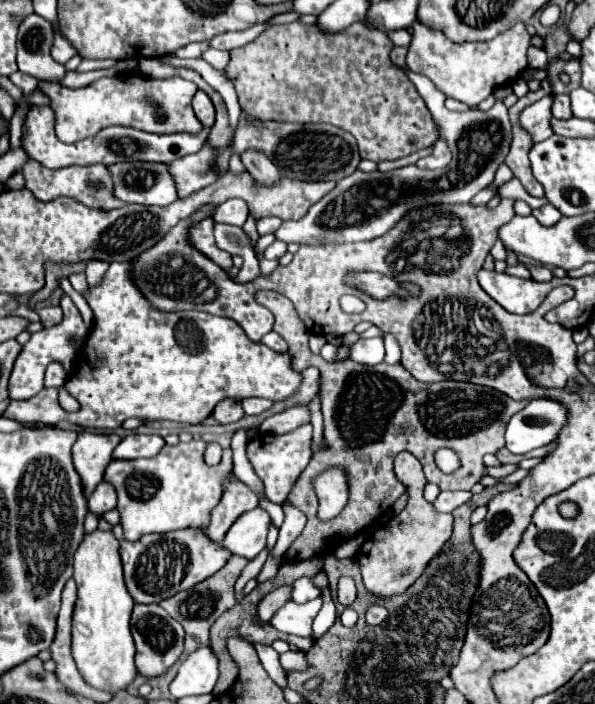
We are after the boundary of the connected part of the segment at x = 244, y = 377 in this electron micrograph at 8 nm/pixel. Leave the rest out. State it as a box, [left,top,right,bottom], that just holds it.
[4,263,300,429]

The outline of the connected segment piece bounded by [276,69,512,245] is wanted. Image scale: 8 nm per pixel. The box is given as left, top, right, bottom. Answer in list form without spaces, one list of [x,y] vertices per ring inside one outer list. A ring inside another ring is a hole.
[[[406,71],[410,81],[416,85],[418,93],[426,101],[432,119],[436,121],[438,133],[444,135],[450,151],[452,161],[444,169],[428,171],[418,167],[402,167],[396,171],[374,171],[362,173],[354,171],[350,177],[338,181],[338,185],[322,197],[316,205],[308,209],[308,213],[298,221],[284,221],[276,231],[276,237],[284,243],[298,243],[298,245],[336,245],[336,243],[358,243],[358,241],[372,241],[386,235],[396,223],[414,209],[422,209],[426,205],[462,205],[468,203],[478,191],[488,187],[494,181],[494,173],[498,165],[504,161],[512,131],[508,121],[508,109],[502,103],[502,97],[508,95],[512,89],[510,85],[496,89],[496,105],[488,111],[480,111],[470,107],[464,113],[448,111],[444,107],[444,93],[422,75]],[[482,137],[482,147],[478,145]]]

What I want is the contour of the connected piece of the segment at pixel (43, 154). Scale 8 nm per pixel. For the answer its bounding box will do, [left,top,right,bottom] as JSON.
[22,105,208,169]

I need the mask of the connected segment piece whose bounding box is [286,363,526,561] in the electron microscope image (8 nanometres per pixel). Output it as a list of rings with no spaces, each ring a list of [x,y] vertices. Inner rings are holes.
[[[378,363],[376,367],[366,365],[366,373],[320,373],[320,377],[326,449],[312,457],[308,469],[300,475],[288,495],[292,505],[308,517],[304,531],[286,551],[288,561],[332,553],[340,543],[370,527],[382,511],[388,511],[402,495],[402,485],[394,475],[394,457],[400,451],[410,451],[420,459],[428,481],[436,481],[442,491],[472,489],[488,475],[482,457],[504,447],[504,431],[510,417],[526,405],[526,401],[514,401],[496,389],[472,383],[422,383],[402,365],[388,363]],[[440,447],[462,453],[462,469],[458,469],[458,473],[442,475],[434,465],[432,453]],[[328,465],[344,465],[348,469],[350,501],[336,519],[322,523],[316,517],[318,499],[310,481],[314,473],[320,473]]]

